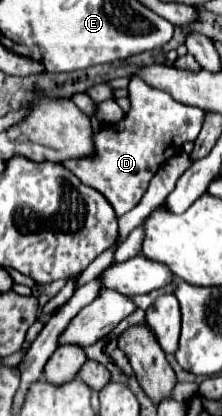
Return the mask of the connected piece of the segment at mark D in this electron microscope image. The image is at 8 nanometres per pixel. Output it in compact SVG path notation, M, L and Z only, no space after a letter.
M139 76L131 78L129 100L131 110L121 122L111 126L105 124L99 134L93 134L97 148L95 158L63 162L63 166L71 170L83 184L99 190L109 200L117 216L123 216L139 204L157 168L167 158L171 158L187 140L193 142L199 136L205 118L203 110L173 100L169 92L149 86Z

